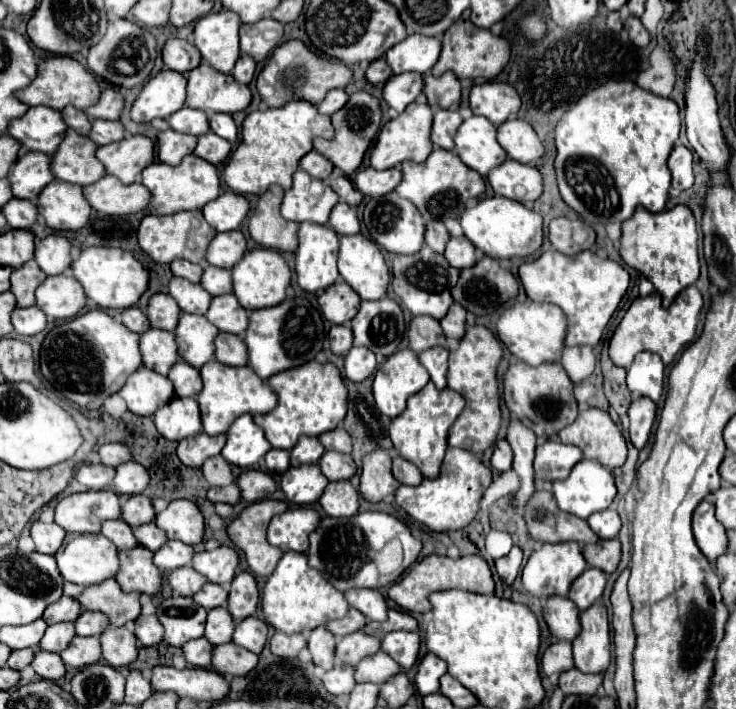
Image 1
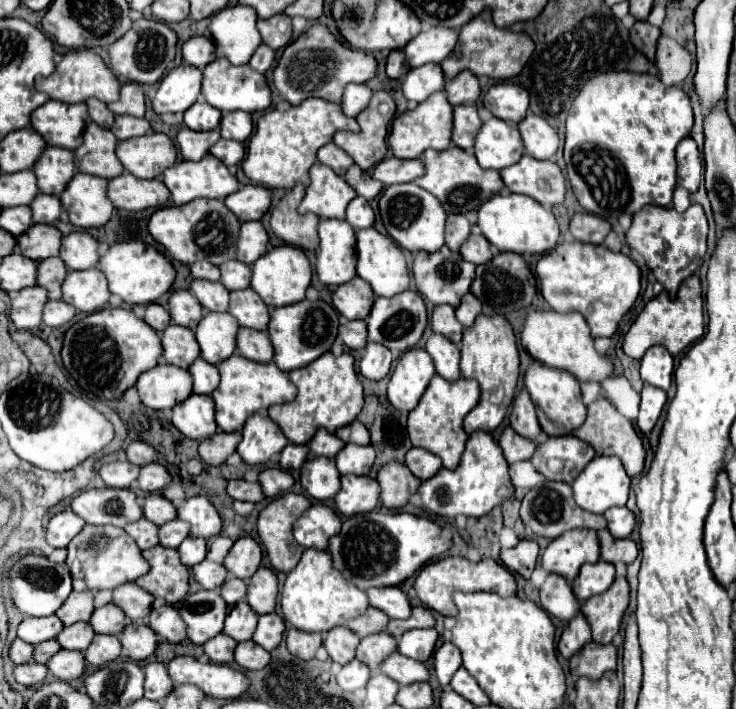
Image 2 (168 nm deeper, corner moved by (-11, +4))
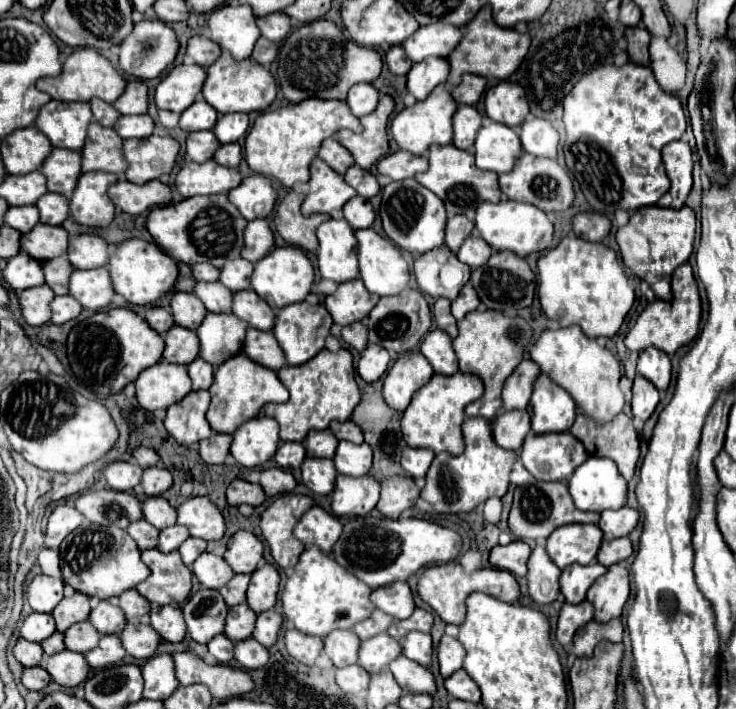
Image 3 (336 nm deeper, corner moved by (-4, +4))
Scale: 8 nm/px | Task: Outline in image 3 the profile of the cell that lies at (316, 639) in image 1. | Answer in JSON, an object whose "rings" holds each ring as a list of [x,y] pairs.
{"rings":[[[333,630],[325,636],[325,654],[333,660],[335,666],[347,666],[357,662],[357,652],[361,640],[353,630]]]}

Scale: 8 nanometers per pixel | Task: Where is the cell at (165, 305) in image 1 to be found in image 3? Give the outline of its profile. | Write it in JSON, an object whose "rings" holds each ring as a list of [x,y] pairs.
{"rings":[[[175,292],[173,300],[171,300],[171,312],[175,316],[177,326],[197,330],[207,314],[207,308],[203,306],[203,302],[195,294]]]}

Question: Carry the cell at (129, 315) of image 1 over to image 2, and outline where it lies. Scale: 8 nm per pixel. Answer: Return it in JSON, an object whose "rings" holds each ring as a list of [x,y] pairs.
{"rings":[[[148,304],[146,306],[146,314],[144,314],[144,322],[148,326],[152,326],[156,332],[160,332],[166,326],[172,324],[172,318],[170,318],[170,314],[168,314],[168,310],[164,306],[160,306],[160,304]]]}

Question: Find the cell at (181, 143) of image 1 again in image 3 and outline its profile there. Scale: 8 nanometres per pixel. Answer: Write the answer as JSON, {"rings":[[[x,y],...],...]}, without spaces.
{"rings":[[[201,130],[201,132],[191,132],[187,136],[187,156],[193,162],[207,162],[213,158],[221,142],[211,130]]]}

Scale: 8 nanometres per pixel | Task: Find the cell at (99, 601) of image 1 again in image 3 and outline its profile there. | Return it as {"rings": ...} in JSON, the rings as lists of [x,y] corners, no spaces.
{"rings":[[[127,590],[119,596],[119,606],[123,608],[127,620],[141,618],[149,614],[149,600],[145,600],[137,590]]]}

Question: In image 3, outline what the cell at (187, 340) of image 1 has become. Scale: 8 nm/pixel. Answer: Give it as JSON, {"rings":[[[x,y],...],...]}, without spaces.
{"rings":[[[209,312],[197,328],[197,336],[201,340],[199,356],[215,368],[221,366],[221,362],[241,350],[247,328],[249,324],[245,320],[239,320],[235,314]]]}

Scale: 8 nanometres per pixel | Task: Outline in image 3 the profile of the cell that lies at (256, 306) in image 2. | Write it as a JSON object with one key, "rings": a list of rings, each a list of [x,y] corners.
{"rings":[[[241,290],[233,298],[233,314],[245,320],[251,328],[271,330],[275,322],[275,310],[255,294],[255,290]]]}

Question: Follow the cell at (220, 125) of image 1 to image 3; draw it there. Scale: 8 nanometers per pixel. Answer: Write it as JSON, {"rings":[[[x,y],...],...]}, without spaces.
{"rings":[[[223,114],[219,116],[213,132],[217,134],[221,144],[237,142],[249,128],[249,116],[247,114]]]}

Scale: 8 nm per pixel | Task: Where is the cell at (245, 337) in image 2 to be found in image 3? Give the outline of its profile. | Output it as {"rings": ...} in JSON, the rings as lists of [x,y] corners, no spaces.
{"rings":[[[247,330],[243,352],[253,358],[253,362],[267,366],[271,370],[279,370],[285,366],[285,354],[281,354],[281,346],[277,338],[273,338],[273,332],[263,332],[263,330]]]}

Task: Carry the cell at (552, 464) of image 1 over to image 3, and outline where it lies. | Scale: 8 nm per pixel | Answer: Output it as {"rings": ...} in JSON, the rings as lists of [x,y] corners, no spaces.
{"rings":[[[571,432],[533,434],[521,448],[521,462],[537,480],[567,480],[587,458],[585,446]]]}

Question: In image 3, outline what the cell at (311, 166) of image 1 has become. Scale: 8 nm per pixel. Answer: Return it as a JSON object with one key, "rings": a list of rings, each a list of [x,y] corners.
{"rings":[[[327,138],[327,140],[323,142],[323,146],[321,146],[321,150],[319,150],[319,158],[325,160],[325,162],[327,162],[337,174],[341,174],[341,176],[347,172],[349,166],[355,164],[351,152],[349,152],[345,146],[341,146],[335,138]]]}

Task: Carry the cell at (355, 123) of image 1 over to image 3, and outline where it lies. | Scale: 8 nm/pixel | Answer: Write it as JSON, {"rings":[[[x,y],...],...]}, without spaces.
{"rings":[[[381,96],[379,106],[373,114],[367,114],[361,118],[363,132],[355,134],[351,130],[341,130],[335,134],[335,138],[351,150],[355,164],[363,170],[369,170],[375,162],[379,162],[383,156],[389,154],[389,138],[387,138],[387,122],[395,108],[395,102],[391,96]]]}

